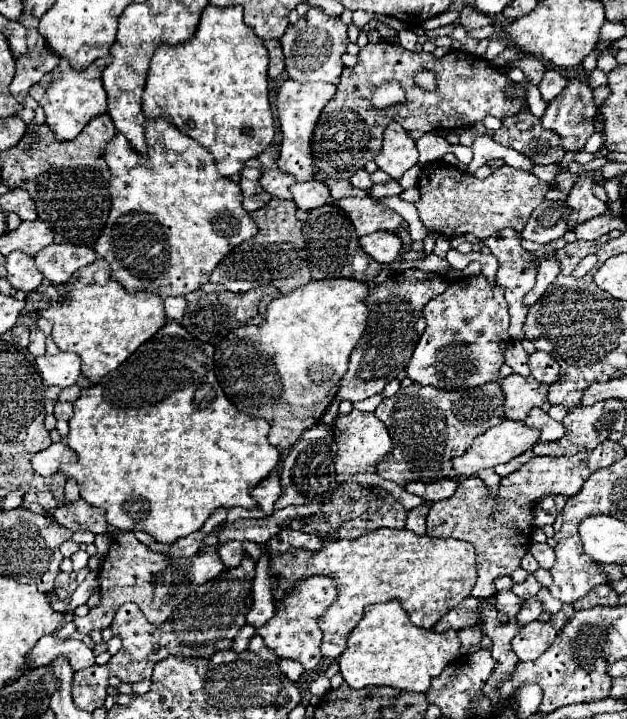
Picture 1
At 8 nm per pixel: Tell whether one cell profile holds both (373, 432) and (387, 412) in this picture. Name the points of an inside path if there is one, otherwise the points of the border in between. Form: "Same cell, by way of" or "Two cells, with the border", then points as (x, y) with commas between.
Two cells, with the border (375, 412), (375, 415), (382, 421), (382, 424), (385, 424), (392, 439), (392, 449), (390, 453), (387, 453), (377, 463), (377, 472)

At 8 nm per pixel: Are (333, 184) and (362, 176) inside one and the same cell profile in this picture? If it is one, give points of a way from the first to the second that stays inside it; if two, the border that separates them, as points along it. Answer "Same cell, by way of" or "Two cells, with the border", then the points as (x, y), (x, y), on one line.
Two cells, with the border (349, 180), (351, 182), (351, 185), (354, 185), (359, 189), (368, 190)

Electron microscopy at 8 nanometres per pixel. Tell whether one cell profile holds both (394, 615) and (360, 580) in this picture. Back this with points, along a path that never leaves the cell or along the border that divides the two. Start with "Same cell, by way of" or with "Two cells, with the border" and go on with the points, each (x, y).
Two cells, with the border (353, 630), (363, 618), (364, 608), (367, 605), (388, 603), (394, 600), (401, 604), (413, 625), (421, 629), (431, 630)

